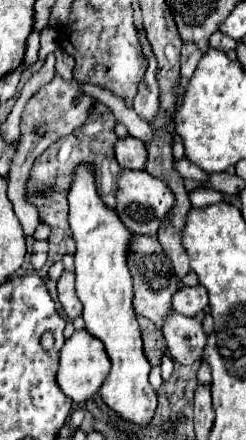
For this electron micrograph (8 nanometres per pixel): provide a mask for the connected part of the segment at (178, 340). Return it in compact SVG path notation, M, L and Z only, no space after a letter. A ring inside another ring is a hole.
M170 312L162 326L162 334L166 338L168 350L172 358L180 364L194 364L202 360L204 354L204 342L206 342L206 332L202 328L202 322L196 318L180 316L178 312Z

